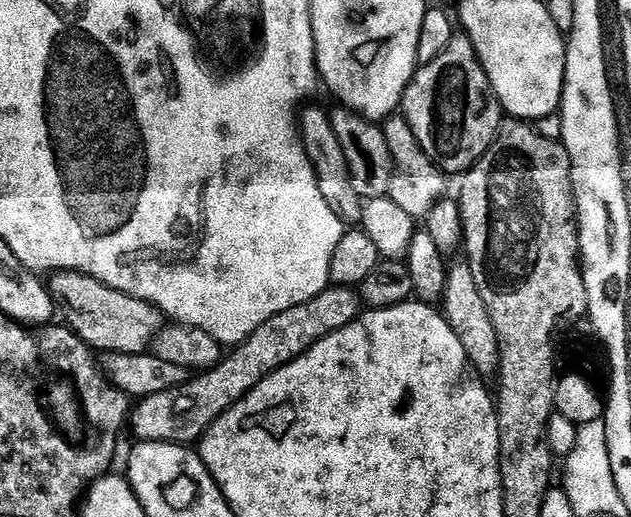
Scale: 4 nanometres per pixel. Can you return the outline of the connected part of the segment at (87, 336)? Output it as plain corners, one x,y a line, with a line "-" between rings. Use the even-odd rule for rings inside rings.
56,270
49,276
46,287
59,315
60,312
64,315
63,323
75,330
97,353
117,356
149,351
152,339
162,327
162,314
153,304
114,290
85,272

